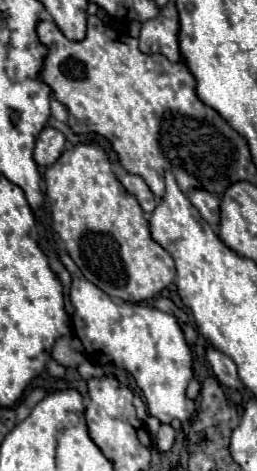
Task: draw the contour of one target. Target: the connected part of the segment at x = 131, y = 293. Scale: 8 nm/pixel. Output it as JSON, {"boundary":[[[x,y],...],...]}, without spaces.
{"boundary":[[[77,145],[65,151],[47,171],[45,171],[45,195],[51,205],[51,221],[55,235],[63,241],[65,251],[71,255],[75,265],[81,269],[87,281],[97,285],[109,297],[139,303],[153,299],[175,279],[175,263],[171,255],[151,239],[147,219],[133,195],[129,195],[123,185],[115,179],[111,163],[105,153],[95,145]]]}

